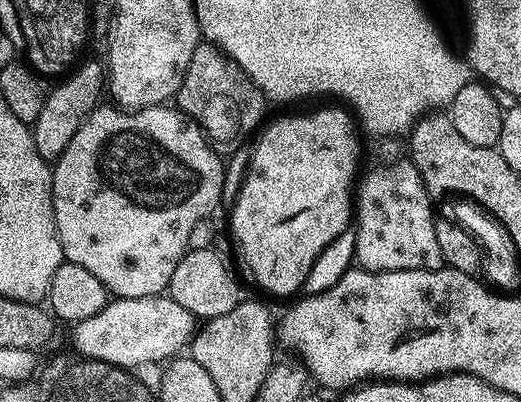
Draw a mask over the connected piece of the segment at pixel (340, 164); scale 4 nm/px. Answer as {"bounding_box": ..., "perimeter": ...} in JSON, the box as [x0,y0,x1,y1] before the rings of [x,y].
{"bounding_box":[229,109,359,295],"perimeter":[[[341,109],[316,110],[312,114],[278,118],[257,135],[258,143],[249,151],[249,166],[238,198],[229,211],[230,226],[234,229],[234,238],[242,249],[242,258],[251,276],[270,294],[297,295],[306,277],[313,272],[318,257],[345,232],[346,225],[347,230],[351,225],[359,131],[351,111]]]}

